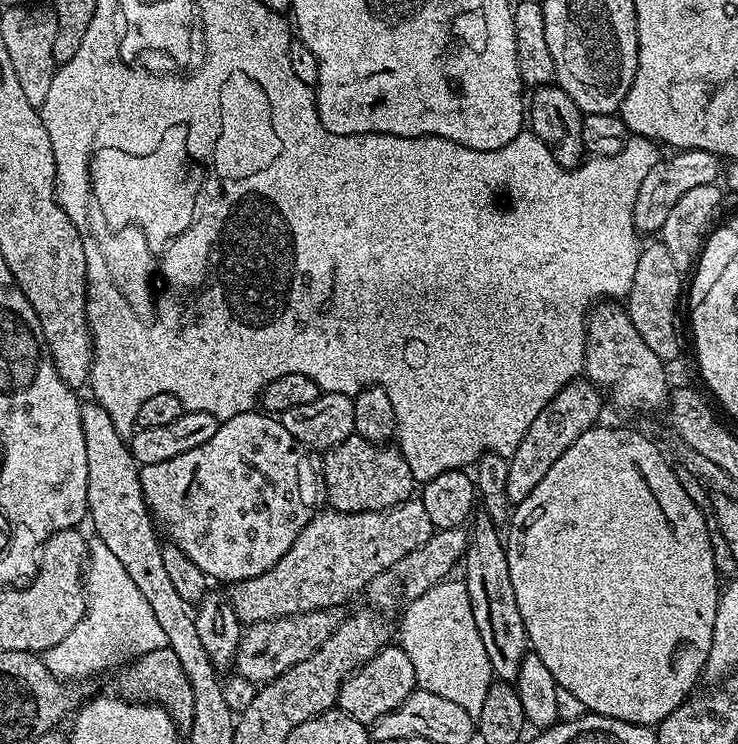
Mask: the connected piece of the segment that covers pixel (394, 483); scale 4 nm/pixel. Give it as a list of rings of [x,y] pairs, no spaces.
[[[353,434],[347,436],[338,446],[327,449],[323,456],[324,495],[329,508],[335,508],[338,512],[386,512],[389,508],[413,499],[414,481],[410,466],[406,466],[406,458],[399,447],[371,444],[366,438]]]

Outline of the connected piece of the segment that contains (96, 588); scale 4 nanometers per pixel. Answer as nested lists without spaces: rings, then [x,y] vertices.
[[[93,537],[88,543],[88,559],[85,563],[85,607],[82,621],[58,642],[50,651],[43,653],[44,664],[60,680],[73,682],[80,680],[83,676],[90,676],[99,668],[120,663],[128,654],[134,656],[142,653],[149,653],[150,650],[158,650],[167,647],[166,634],[159,625],[153,610],[147,603],[147,599],[138,591],[130,574],[122,567],[122,562],[109,549],[106,542]]]

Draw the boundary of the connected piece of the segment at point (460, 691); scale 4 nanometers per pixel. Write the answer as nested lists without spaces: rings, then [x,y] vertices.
[[[449,578],[435,584],[426,594],[411,600],[403,612],[400,624],[398,620],[398,647],[410,658],[417,685],[430,694],[458,702],[473,718],[479,717],[494,677],[486,646],[482,646],[482,634],[474,626],[474,610],[463,579]]]

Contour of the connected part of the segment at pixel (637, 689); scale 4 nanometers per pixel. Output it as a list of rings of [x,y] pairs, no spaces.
[[[597,426],[586,430],[586,434],[582,434],[582,438],[578,438],[578,442],[574,442],[570,446],[570,450],[566,450],[566,454],[562,454],[562,458],[558,458],[558,462],[554,462],[554,466],[550,466],[550,471],[546,473],[546,478],[542,478],[542,482],[538,482],[538,486],[534,486],[534,490],[530,490],[530,494],[520,504],[515,505],[512,516],[512,525],[506,530],[506,547],[508,550],[508,565],[510,566],[510,582],[514,582],[514,598],[518,598],[518,610],[522,614],[522,622],[526,626],[526,634],[528,635],[528,643],[531,651],[534,651],[542,658],[542,662],[546,662],[550,674],[554,674],[557,684],[561,688],[570,690],[570,694],[574,694],[574,698],[578,698],[578,702],[582,702],[582,706],[589,713],[594,715],[602,715],[606,718],[621,719],[622,722],[644,724],[649,726],[659,725],[660,721],[665,720],[676,707],[684,703],[689,696],[693,695],[696,683],[701,683],[704,675],[704,667],[706,666],[706,658],[710,654],[710,642],[714,638],[714,614],[716,607],[720,601],[721,585],[716,585],[718,581],[718,573],[714,566],[714,554],[712,553],[712,537],[710,535],[710,524],[704,521],[704,516],[700,513],[698,505],[692,501],[690,493],[684,489],[682,481],[676,477],[674,469],[668,465],[666,457],[660,453],[660,448],[648,436],[643,436],[640,432],[635,432],[632,428],[603,428]]]

